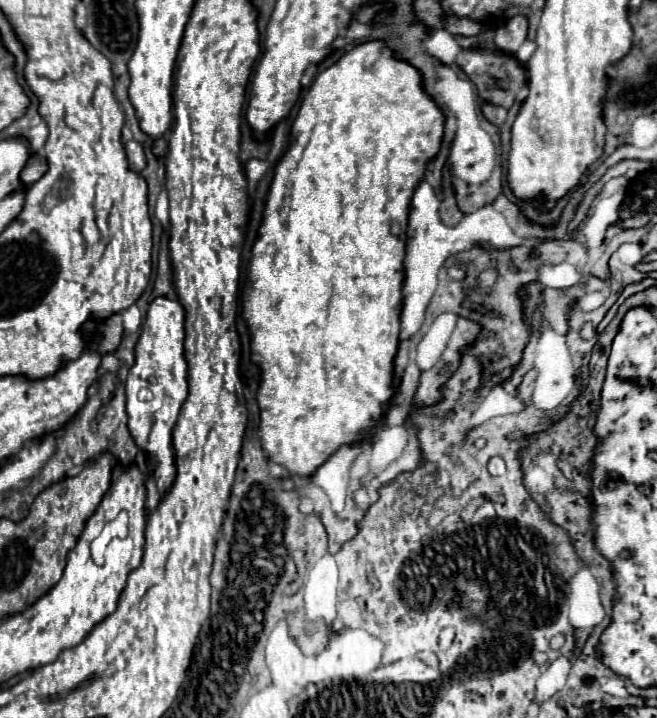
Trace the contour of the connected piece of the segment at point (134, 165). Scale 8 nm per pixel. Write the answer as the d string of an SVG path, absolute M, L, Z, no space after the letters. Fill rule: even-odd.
M131 140L131 142L125 144L125 150L127 150L127 158L129 158L129 166L131 166L131 170L141 172L141 170L147 166L145 152L143 152L143 144L137 142L137 140Z

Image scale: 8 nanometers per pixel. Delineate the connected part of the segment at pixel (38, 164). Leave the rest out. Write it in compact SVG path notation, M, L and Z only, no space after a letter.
M33 154L33 156L31 156L31 160L29 160L29 164L25 166L25 170L21 172L21 180L23 180L25 184L33 184L33 182L37 182L37 178L41 178L41 176L43 176L43 172L45 172L45 170L47 170L45 160L43 160L41 156Z

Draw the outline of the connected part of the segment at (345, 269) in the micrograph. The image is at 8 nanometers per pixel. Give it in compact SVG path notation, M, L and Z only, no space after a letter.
M383 40L357 44L345 52L333 66L317 74L307 90L299 114L291 126L289 150L275 166L275 176L269 186L263 220L257 240L251 248L249 282L243 290L243 320L251 336L251 362L259 368L257 404L261 412L261 446L269 460L287 468L289 476L313 476L333 452L341 446L353 446L367 440L389 412L395 396L395 354L399 350L401 308L403 308L403 260L407 248L407 218L413 192L425 178L427 164L437 156L445 130L445 114L423 88L423 74L413 64L395 58L393 50Z

